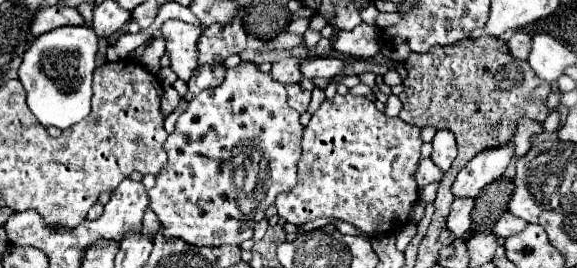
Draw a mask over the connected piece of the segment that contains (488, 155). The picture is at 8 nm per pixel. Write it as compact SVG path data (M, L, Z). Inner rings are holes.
M512 143L498 149L480 151L480 155L468 161L468 165L456 175L456 181L452 183L454 199L476 199L486 185L502 177L512 161L512 151Z

